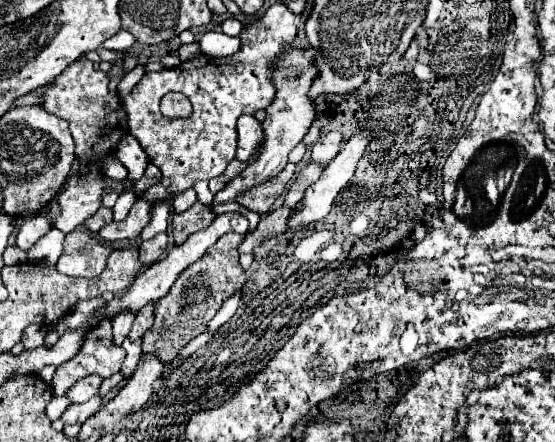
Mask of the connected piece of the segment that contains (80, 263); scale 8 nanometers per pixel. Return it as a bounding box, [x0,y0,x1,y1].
[56,229,114,277]

